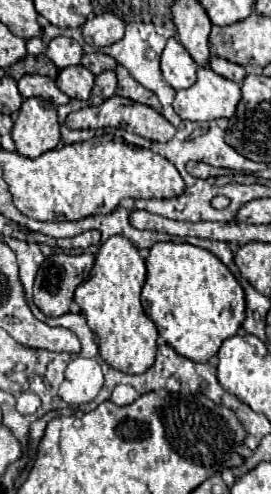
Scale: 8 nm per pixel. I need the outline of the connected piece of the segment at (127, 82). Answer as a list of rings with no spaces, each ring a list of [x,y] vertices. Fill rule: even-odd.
[[[118,65],[118,69],[116,69],[116,77],[118,77],[118,95],[120,97],[126,97],[136,103],[154,107],[156,111],[162,111],[158,97],[154,97],[154,93],[150,93],[146,87],[142,87],[122,65]]]

